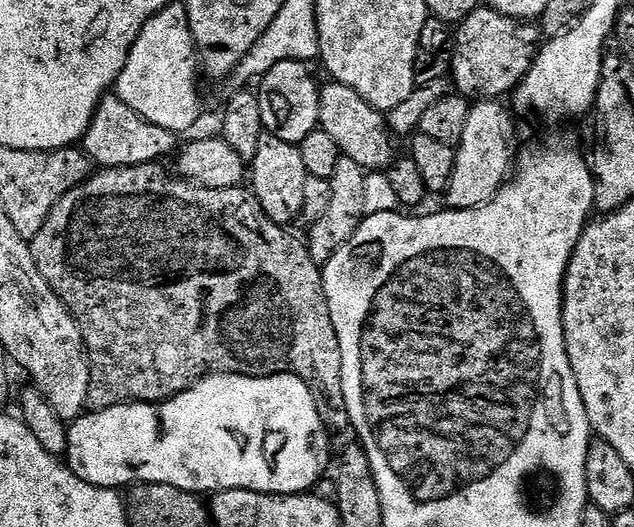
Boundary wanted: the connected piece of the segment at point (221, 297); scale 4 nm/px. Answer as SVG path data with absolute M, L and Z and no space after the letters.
M158 162L97 170L84 183L70 189L58 205L54 205L42 229L38 229L36 236L30 240L38 273L46 277L50 289L56 291L56 296L66 304L68 312L80 326L84 347L88 350L88 363L92 366L88 407L92 411L101 411L119 403L163 403L192 386L197 379L210 374L262 377L271 373L297 375L310 389L321 412L346 412L346 397L342 393L342 349L324 296L322 267L310 257L307 242L303 238L295 239L288 232L291 230L270 221L258 197L247 186L210 189L190 179L168 175L164 166L163 162Z

